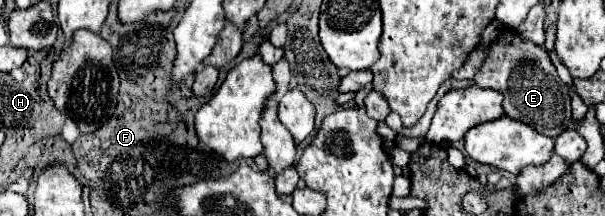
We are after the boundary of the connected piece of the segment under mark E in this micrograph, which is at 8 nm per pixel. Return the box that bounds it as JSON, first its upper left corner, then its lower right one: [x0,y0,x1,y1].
[475,28,571,138]

